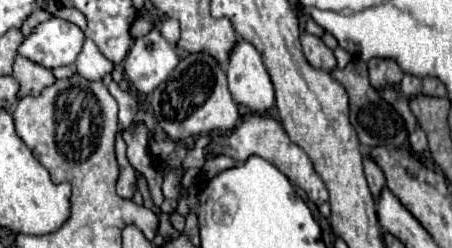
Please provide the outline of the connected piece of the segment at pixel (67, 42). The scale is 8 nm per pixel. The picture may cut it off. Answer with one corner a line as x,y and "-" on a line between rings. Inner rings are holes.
51,18
35,28
19,46
19,54
45,68
73,64
81,52
85,35
75,24
63,18

